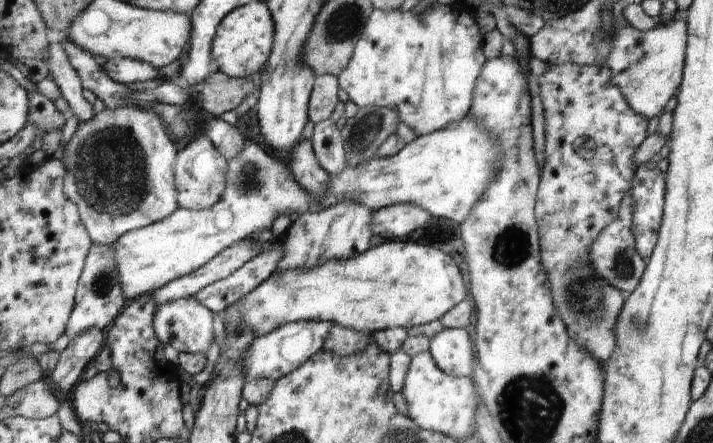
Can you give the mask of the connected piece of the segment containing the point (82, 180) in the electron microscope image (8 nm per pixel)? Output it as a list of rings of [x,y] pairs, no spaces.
[[[143,104],[105,108],[92,120],[79,122],[71,141],[63,146],[61,160],[68,172],[64,182],[65,195],[78,205],[93,244],[116,243],[127,232],[164,220],[180,207],[174,180],[174,165],[179,151],[179,145],[168,138],[156,110],[145,108]]]

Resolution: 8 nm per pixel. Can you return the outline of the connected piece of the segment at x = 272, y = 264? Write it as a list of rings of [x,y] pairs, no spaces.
[[[282,243],[272,244],[272,248],[261,251],[228,278],[199,290],[195,294],[196,298],[212,312],[222,314],[231,304],[238,302],[276,272],[276,266],[284,256]]]

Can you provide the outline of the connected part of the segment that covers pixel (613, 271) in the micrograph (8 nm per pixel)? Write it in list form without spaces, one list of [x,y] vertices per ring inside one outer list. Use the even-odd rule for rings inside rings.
[[[627,194],[624,202],[621,203],[617,219],[601,232],[597,242],[590,247],[591,256],[588,257],[588,260],[597,269],[596,273],[625,295],[630,295],[637,290],[637,287],[640,286],[641,276],[648,268],[644,262],[645,258],[636,252],[636,234],[633,232],[634,206],[636,205],[633,203],[633,196]]]

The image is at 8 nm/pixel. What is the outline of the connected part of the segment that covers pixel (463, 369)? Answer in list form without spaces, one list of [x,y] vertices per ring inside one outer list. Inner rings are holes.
[[[444,328],[430,339],[433,359],[448,374],[471,377],[474,372],[474,350],[466,329]]]

